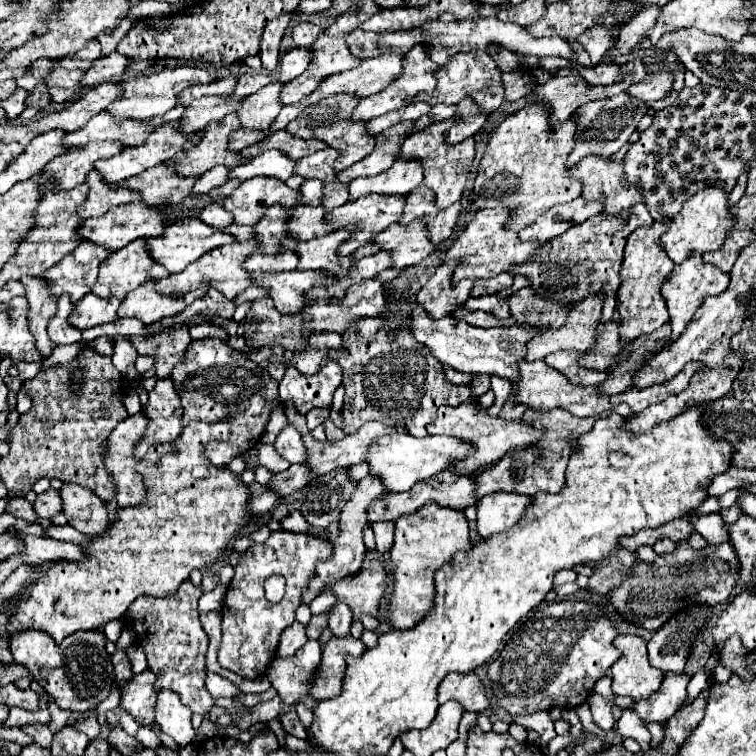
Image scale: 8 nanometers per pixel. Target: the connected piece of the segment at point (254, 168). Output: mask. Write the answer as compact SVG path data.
M267 149L265 153L257 155L249 163L237 165L231 169L231 179L251 179L251 177L279 177L289 179L295 171L295 159L291 159L287 153L279 149Z

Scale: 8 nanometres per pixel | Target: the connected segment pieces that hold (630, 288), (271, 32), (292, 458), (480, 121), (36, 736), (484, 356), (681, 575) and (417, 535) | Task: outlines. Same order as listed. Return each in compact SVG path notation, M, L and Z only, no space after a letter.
M653 221L653 225L643 225L627 237L625 257L621 265L621 287L617 291L619 313L621 313L621 339L635 339L639 335L651 333L661 327L667 319L667 305L661 295L661 285L673 269L673 261L663 251L659 237L667 231L669 221Z
M287 13L283 17L277 17L273 21L267 23L265 31L263 31L263 39L261 39L261 61L263 61L263 67L265 69L275 69L277 65L277 57L279 57L279 43L281 43L281 37L285 33L285 29L289 27L293 15Z
M289 425L285 427L277 439L275 439L275 447L279 451L279 455L283 459L287 459L289 463L305 463L309 459L309 451L307 447L303 445L303 439L301 439L301 433Z
M465 97L463 101L459 101L455 117L459 119L459 123L447 131L447 143L451 143L451 145L475 135L489 119L487 113L479 111L479 105L471 97Z
M33 723L33 725L25 725L23 731L25 731L37 745L47 747L47 749L51 747L51 737L53 737L53 733L51 733L51 729L49 729L47 725L43 725L43 723Z
M415 307L411 311L413 323L411 331L413 337L427 345L431 353L443 363L463 373L491 373L499 377L507 377L509 381L519 381L519 361L527 355L527 343L539 333L533 325L513 325L503 329L483 329L483 327L471 327L469 323L455 321L455 317L447 315L441 319L431 317L421 307Z
M725 541L723 545L707 545L701 551L691 549L687 543L677 543L675 553L669 555L657 555L653 565L637 563L633 567L633 575L617 589L613 589L611 603L615 609L629 621L643 625L651 633L659 629L663 621L667 621L673 613L679 611L679 603L685 601L707 601L709 605L723 605L727 603L731 591L735 589L739 571L739 561L735 547Z
M435 501L419 507L411 515L403 515L397 519L395 541L391 547L391 567L395 573L393 597L389 601L389 617L395 629L413 629L419 621L423 621L435 601L435 573L445 563L453 559L457 551L471 551L473 543L469 539L469 521L465 511L441 507Z

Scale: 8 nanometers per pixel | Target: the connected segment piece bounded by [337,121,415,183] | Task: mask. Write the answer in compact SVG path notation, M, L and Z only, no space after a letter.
M401 121L393 125L391 129L385 129L383 133L377 135L377 145L371 157L365 157L363 161L351 165L351 169L343 169L337 173L341 181L353 181L357 177L371 177L377 173L383 173L389 169L395 159L399 157L399 149L403 147L403 141L415 133L415 123L413 121Z

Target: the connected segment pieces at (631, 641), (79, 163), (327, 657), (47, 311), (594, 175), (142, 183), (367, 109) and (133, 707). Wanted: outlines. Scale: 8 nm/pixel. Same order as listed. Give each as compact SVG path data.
M633 633L619 635L615 647L621 649L621 657L611 665L613 693L633 699L645 699L661 687L663 671L655 669L647 657L647 643Z
M95 141L81 147L73 147L71 153L63 157L55 157L43 171L47 175L53 175L53 187L55 189L73 189L81 183L85 183L87 173L95 167L99 159L113 157L121 153L125 145L117 141Z
M351 635L339 639L331 637L327 645L323 645L323 665L319 667L319 681L315 681L315 689L311 689L313 699L333 699L341 693L345 679L345 657L361 657L365 653L365 645L361 639L353 639Z
M23 275L20 281L27 285L27 301L29 301L29 325L31 333L37 339L37 349L43 357L49 357L53 351L53 343L47 335L47 325L51 317L57 313L57 297L51 293L51 285L47 279Z
M589 155L571 169L571 175L583 183L583 197L595 199L601 197L601 193L607 197L605 213L619 213L643 201L641 187L627 185L623 161Z
M161 163L161 165L155 165L147 171L143 171L141 175L129 177L121 185L141 191L143 201L147 205L165 205L165 203L183 201L191 193L191 189L197 181L199 181L199 177L179 177L179 173L175 173L173 165Z
M415 45L407 53L407 73L395 81L395 85L389 85L387 89L365 97L357 107L353 117L359 119L373 119L379 115L385 115L393 109L401 109L409 105L415 95L419 93L431 93L437 85L437 69L439 65L431 61L429 47L427 45Z
M145 669L143 673L133 675L123 687L121 707L135 715L137 721L143 725L149 725L155 719L155 705L159 695L155 683L157 675L151 669Z

